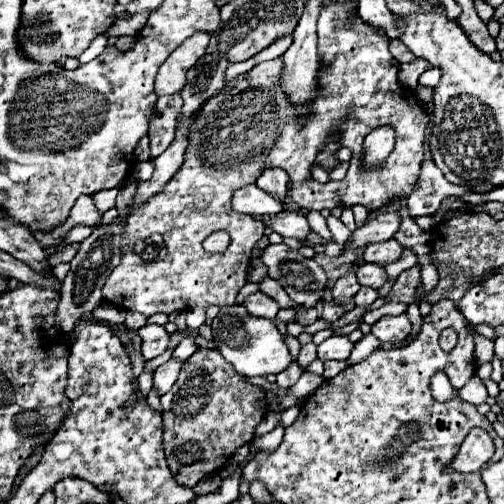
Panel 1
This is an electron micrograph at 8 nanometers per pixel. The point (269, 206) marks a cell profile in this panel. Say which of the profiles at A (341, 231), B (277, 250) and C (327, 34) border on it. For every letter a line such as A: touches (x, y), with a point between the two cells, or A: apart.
A: apart
B: apart
C: touches (231, 197)

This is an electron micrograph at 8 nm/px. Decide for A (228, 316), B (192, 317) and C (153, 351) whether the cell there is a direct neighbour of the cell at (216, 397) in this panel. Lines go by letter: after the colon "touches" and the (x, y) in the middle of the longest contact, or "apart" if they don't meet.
A: touches (230, 363)
B: apart
C: apart

